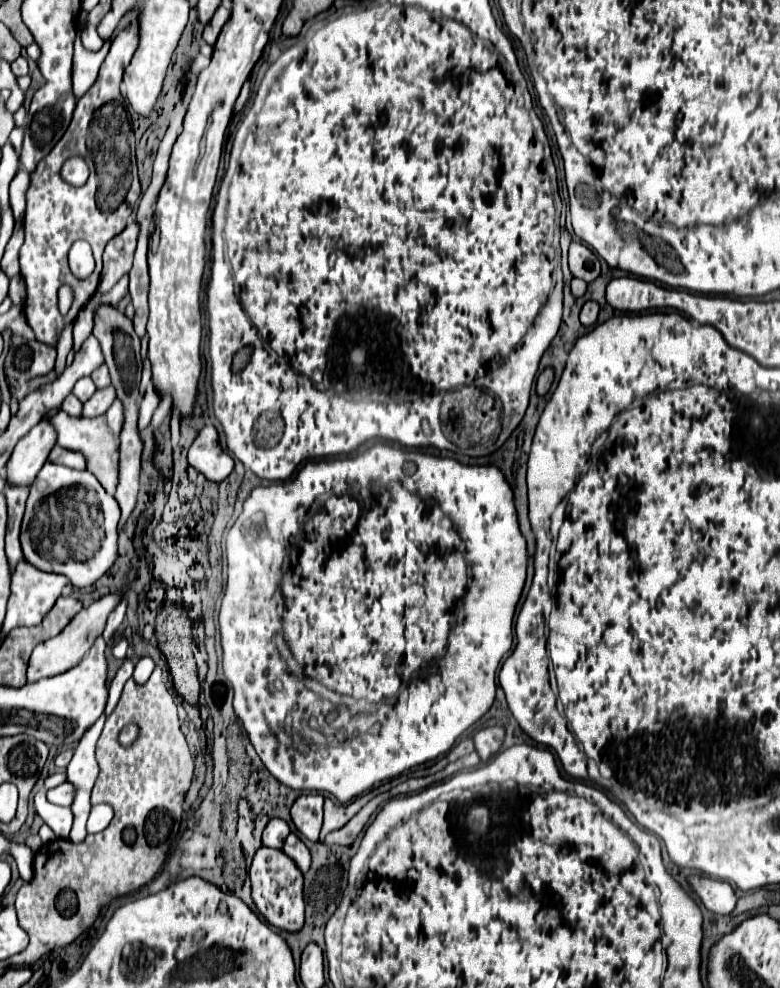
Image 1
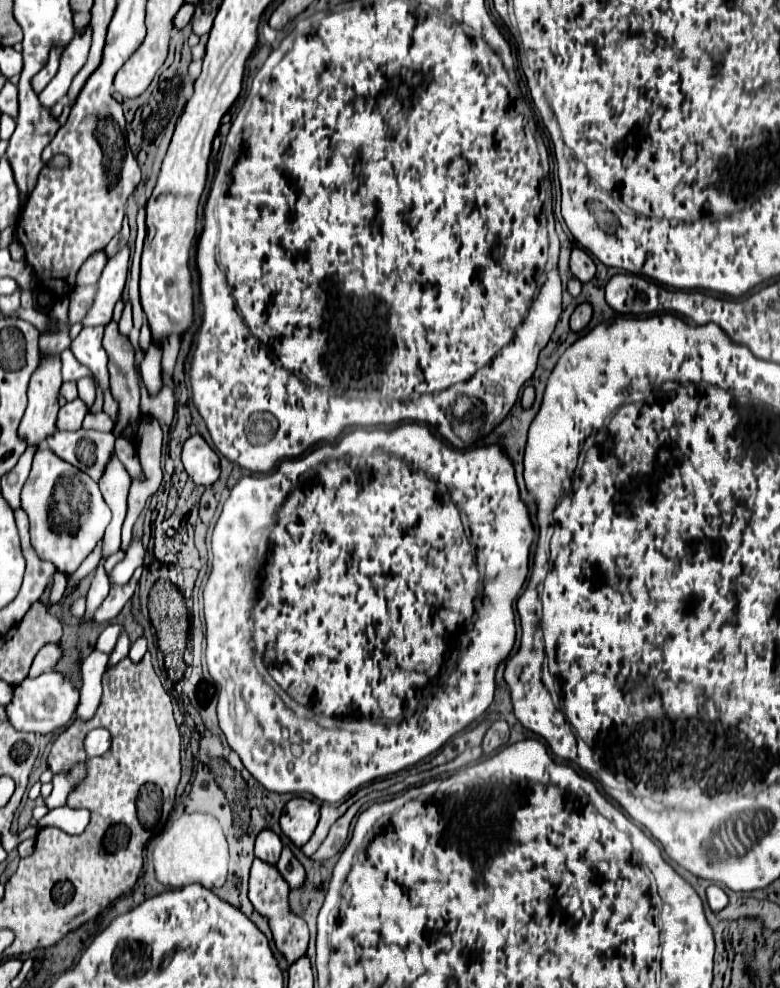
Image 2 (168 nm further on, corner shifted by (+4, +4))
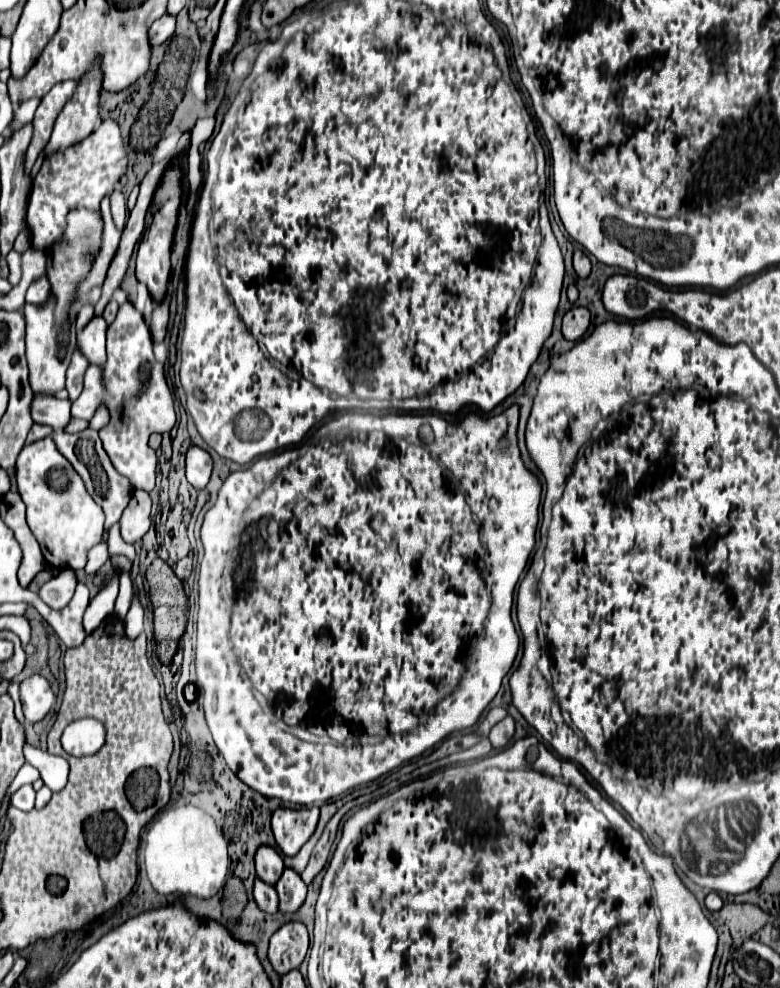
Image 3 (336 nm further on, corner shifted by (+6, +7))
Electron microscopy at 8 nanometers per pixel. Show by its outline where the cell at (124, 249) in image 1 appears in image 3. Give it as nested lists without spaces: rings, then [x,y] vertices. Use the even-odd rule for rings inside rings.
[[[115,190],[110,197],[110,207],[112,217],[115,218],[115,224],[119,230],[123,230],[127,222],[127,200],[124,195],[121,194],[121,190]]]

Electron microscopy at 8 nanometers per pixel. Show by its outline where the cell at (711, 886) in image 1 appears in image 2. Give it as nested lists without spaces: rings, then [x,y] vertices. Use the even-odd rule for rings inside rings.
[[[709,885],[709,887],[707,887],[707,903],[709,903],[709,907],[711,907],[715,913],[719,913],[721,909],[727,907],[729,897],[727,897],[727,893],[725,893],[719,885]]]

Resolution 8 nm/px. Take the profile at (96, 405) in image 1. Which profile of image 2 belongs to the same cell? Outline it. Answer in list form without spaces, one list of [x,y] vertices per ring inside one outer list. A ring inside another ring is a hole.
[[[77,397],[71,403],[65,403],[59,409],[59,419],[57,419],[57,429],[67,429],[67,431],[77,431],[81,429],[81,423],[85,415],[89,413],[89,407]]]

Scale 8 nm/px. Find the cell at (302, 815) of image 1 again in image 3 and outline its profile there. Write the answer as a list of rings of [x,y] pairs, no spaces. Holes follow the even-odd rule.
[[[277,808],[273,812],[271,830],[277,842],[277,848],[283,856],[295,856],[301,846],[311,838],[319,820],[319,808]]]

